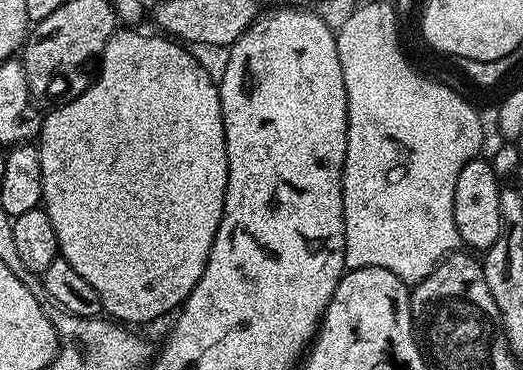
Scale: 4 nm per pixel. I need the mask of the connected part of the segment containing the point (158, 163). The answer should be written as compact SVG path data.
M125 27L114 32L112 39L105 44L105 50L101 52L93 84L74 101L66 101L64 105L50 108L50 113L44 114L39 134L43 171L41 199L45 213L51 219L51 227L55 227L59 256L67 263L71 263L71 267L75 267L75 271L79 271L79 275L83 275L87 283L91 283L91 287L95 287L102 310L112 320L129 327L141 327L137 325L145 325L148 321L163 316L164 313L172 314L185 304L195 283L199 283L205 270L223 215L223 203L227 191L227 151L221 114L221 90L215 84L214 74L212 77L188 53L190 50L184 44L165 35L152 37L149 33L136 33L137 31L136 28Z

